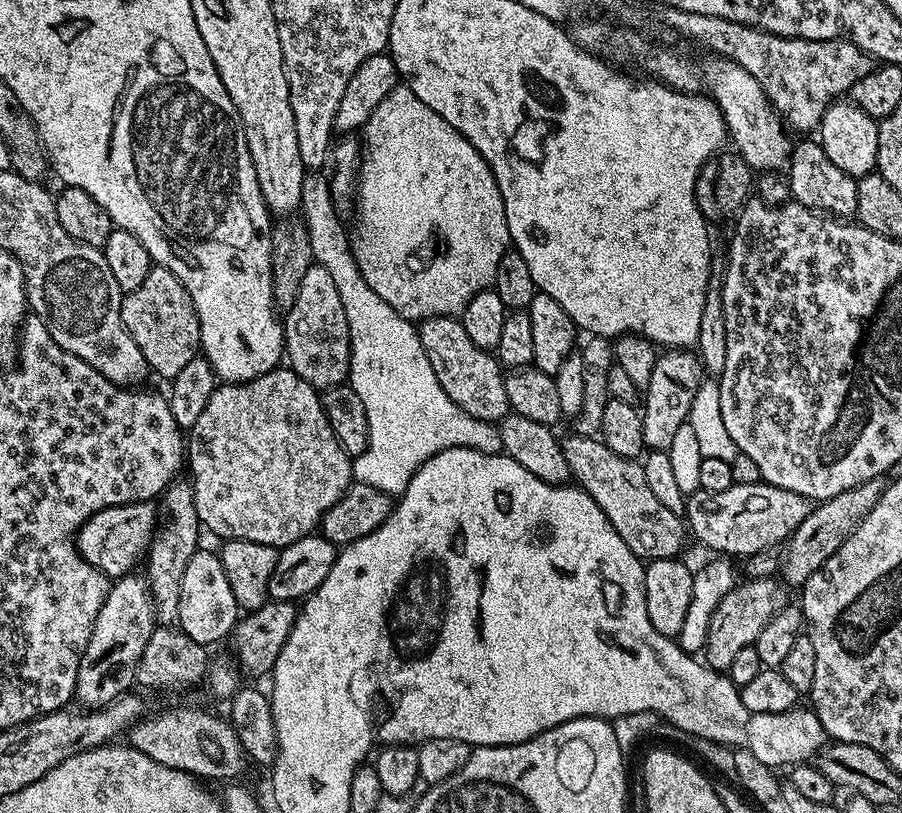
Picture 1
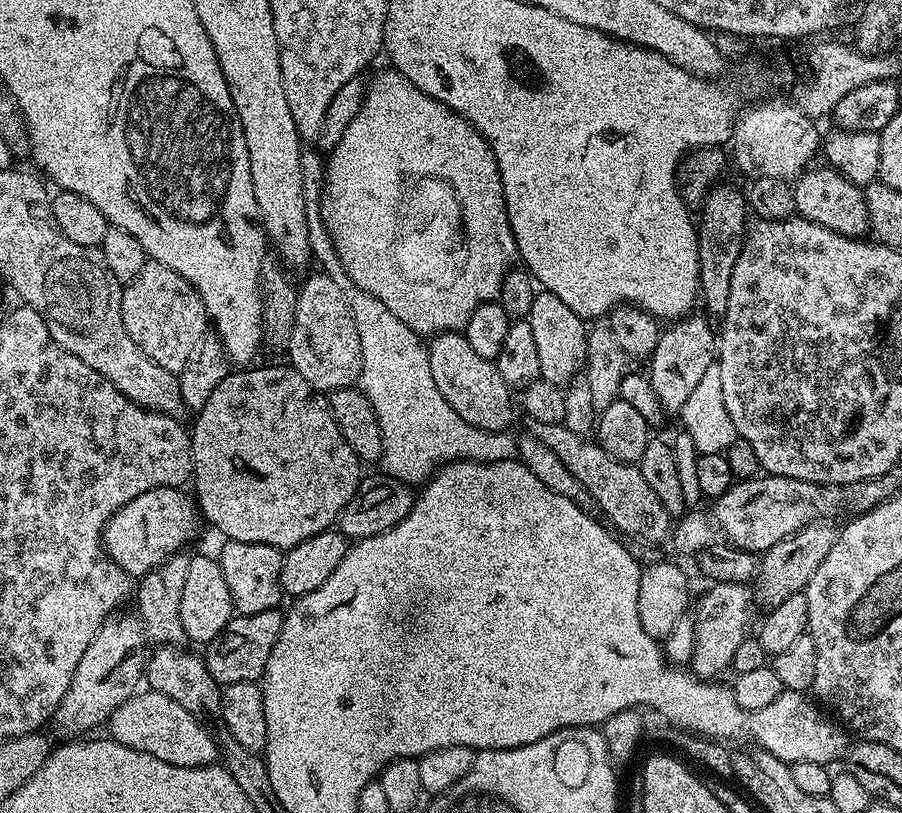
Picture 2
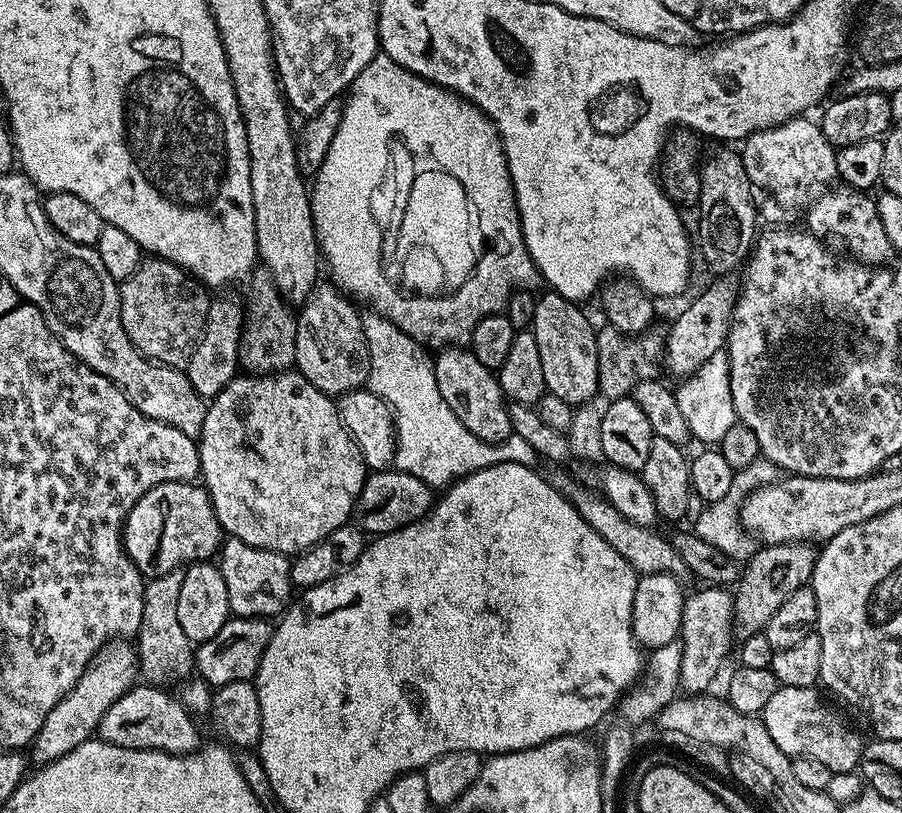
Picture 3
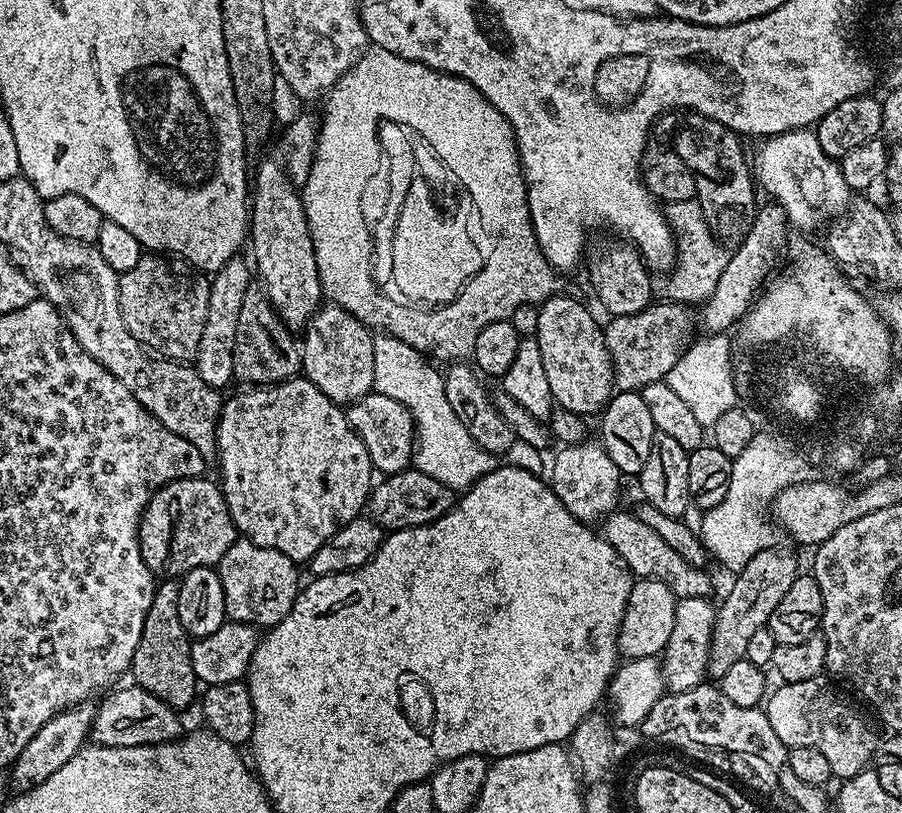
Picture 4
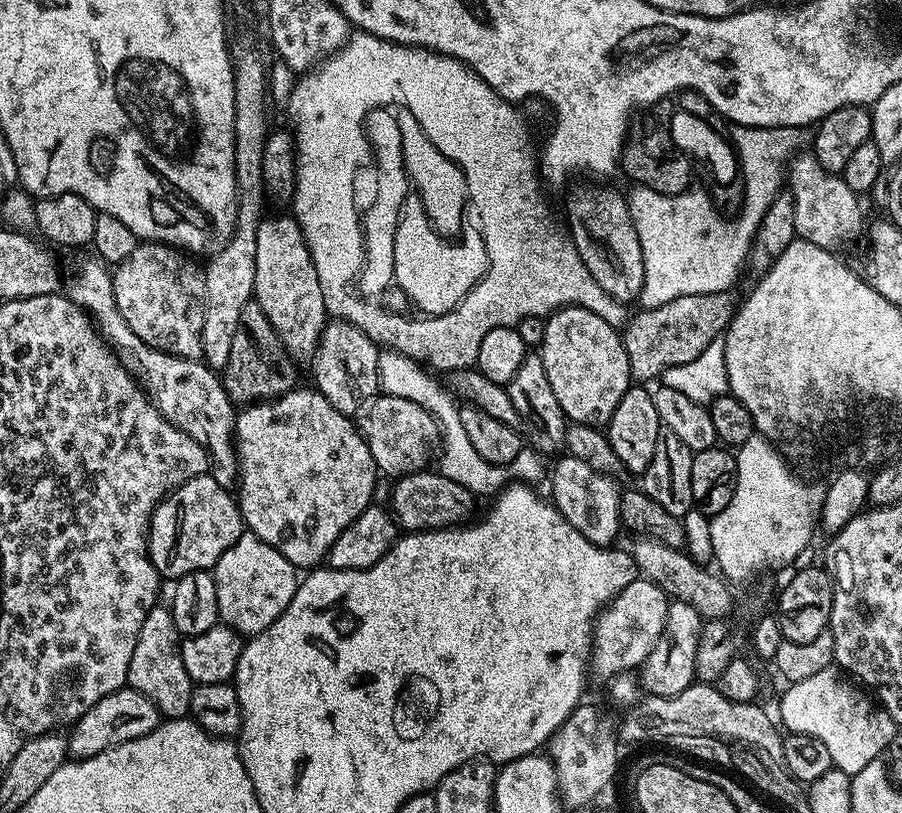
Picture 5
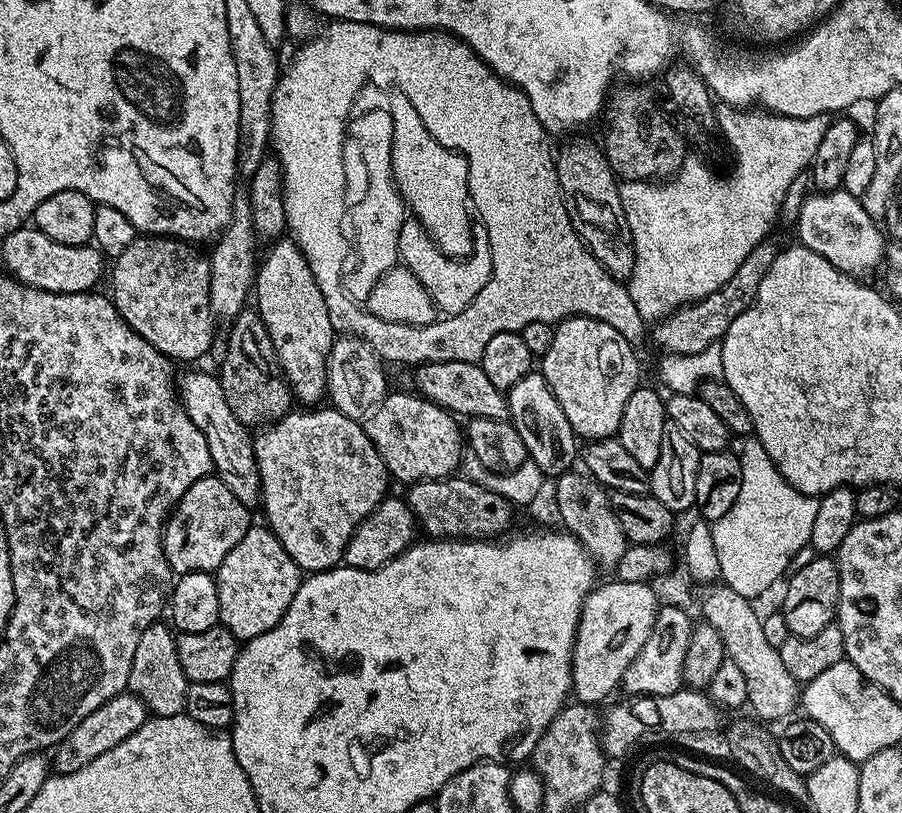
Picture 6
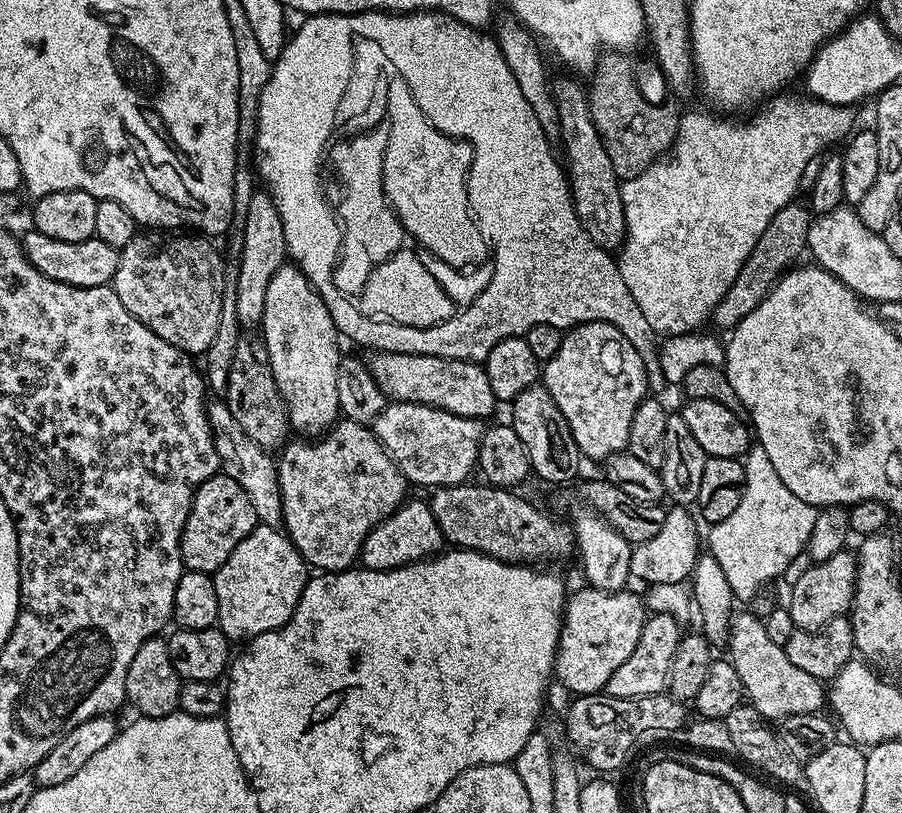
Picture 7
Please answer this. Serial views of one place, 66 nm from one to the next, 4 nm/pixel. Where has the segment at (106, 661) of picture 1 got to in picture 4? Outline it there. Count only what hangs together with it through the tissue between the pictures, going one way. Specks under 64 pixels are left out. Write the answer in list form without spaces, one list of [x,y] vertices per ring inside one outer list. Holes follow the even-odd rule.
[[[85,702],[54,714],[54,718],[50,718],[50,722],[46,722],[46,726],[42,726],[42,730],[38,730],[38,734],[34,734],[26,746],[22,746],[22,754],[12,761],[11,791],[16,794],[28,792],[34,786],[46,782],[46,778],[51,778],[56,771],[62,770],[62,766],[66,766],[66,762],[70,762],[70,758],[74,758],[74,754],[78,754],[89,743],[96,709],[95,703]]]

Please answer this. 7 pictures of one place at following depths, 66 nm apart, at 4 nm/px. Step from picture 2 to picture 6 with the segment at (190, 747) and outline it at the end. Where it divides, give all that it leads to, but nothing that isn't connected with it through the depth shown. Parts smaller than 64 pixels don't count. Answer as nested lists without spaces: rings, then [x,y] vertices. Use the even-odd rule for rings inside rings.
[[[127,690],[120,692],[98,706],[94,714],[86,714],[86,718],[82,718],[82,722],[78,722],[78,726],[74,726],[74,730],[60,740],[54,749],[56,757],[51,757],[51,767],[59,774],[74,774],[74,770],[82,770],[82,766],[94,762],[98,754],[106,754],[106,750],[114,750],[118,742],[126,742],[126,738],[130,738],[130,734],[134,734],[134,730],[141,728],[148,719],[149,710],[137,696]]]

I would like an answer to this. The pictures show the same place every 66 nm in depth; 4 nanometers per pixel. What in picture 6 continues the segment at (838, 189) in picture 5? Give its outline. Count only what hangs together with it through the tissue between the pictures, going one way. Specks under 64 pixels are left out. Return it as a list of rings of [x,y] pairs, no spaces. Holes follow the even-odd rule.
[[[816,192],[806,198],[799,218],[794,221],[794,228],[799,243],[805,248],[814,250],[814,254],[822,254],[830,266],[842,270],[853,278],[868,278],[872,271],[879,269],[884,263],[886,236],[877,221],[862,206],[859,196],[851,196],[849,192]]]

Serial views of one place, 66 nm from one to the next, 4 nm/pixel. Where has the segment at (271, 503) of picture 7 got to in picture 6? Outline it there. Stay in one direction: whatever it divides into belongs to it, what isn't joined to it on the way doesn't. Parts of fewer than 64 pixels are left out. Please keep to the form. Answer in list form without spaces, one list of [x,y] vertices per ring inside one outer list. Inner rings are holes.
[[[188,372],[178,380],[178,399],[184,405],[186,414],[198,430],[206,438],[206,446],[210,446],[210,458],[215,475],[220,477],[234,498],[252,510],[260,504],[260,477],[256,474],[256,449],[249,429],[238,418],[234,418],[234,410],[226,402],[226,394],[222,394],[219,375],[208,372]]]

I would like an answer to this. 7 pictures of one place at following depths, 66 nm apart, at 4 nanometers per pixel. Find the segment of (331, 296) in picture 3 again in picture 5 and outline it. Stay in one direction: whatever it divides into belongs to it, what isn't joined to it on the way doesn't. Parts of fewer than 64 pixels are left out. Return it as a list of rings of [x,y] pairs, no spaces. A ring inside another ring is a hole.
[[[333,319],[325,324],[320,335],[320,344],[315,356],[311,357],[312,376],[316,391],[321,392],[334,406],[334,410],[345,414],[354,414],[364,403],[380,392],[380,375],[378,374],[378,358],[381,349],[358,326],[350,326],[350,322]]]

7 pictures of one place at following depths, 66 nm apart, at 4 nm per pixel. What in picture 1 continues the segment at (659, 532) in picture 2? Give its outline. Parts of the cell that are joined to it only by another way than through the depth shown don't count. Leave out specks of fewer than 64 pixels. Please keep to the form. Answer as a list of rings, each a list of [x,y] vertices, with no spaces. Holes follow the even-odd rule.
[[[569,434],[568,437],[566,435],[563,437],[562,443],[566,462],[572,471],[572,480],[583,492],[590,494],[590,498],[594,498],[594,502],[598,502],[598,506],[602,510],[602,514],[606,514],[610,526],[614,526],[614,530],[618,530],[622,542],[626,542],[626,546],[630,546],[630,550],[634,550],[636,556],[645,562],[651,562],[653,560],[670,560],[681,555],[680,547],[684,544],[684,536],[686,537],[685,521],[676,516],[674,510],[666,510],[666,506],[662,506],[662,502],[658,502],[658,497],[650,491],[650,486],[646,483],[644,466],[639,459],[631,460],[622,454],[614,454],[614,450],[610,450],[610,446],[606,446],[604,441],[596,436]]]

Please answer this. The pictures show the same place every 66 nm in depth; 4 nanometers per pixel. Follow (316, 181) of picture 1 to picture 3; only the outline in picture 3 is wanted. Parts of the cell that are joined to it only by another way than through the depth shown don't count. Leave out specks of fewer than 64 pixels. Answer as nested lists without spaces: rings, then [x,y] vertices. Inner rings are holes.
[[[371,310],[362,315],[362,330],[366,334],[370,354],[366,387],[387,402],[396,418],[395,471],[414,474],[414,478],[422,478],[422,482],[434,490],[443,490],[457,480],[490,466],[517,464],[530,468],[537,463],[537,454],[526,438],[513,435],[506,442],[482,442],[482,438],[470,434],[470,430],[458,422],[454,410],[446,406],[446,398],[442,398],[438,390],[434,360],[425,345],[410,338],[410,334],[402,334],[394,322]]]

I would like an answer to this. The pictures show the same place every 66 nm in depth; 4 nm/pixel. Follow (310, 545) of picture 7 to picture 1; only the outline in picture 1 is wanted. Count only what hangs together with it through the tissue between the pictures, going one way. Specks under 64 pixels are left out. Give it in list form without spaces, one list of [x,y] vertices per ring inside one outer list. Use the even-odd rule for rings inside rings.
[[[288,366],[271,368],[269,372],[262,372],[258,378],[253,380],[224,382],[216,387],[210,394],[210,402],[206,402],[206,410],[202,410],[198,422],[194,422],[194,426],[187,433],[186,460],[190,468],[192,464],[190,479],[194,490],[194,502],[198,510],[198,518],[207,531],[209,528],[214,535],[220,536],[221,541],[249,540],[277,550],[284,548],[290,542],[298,542],[298,538],[315,533],[320,520],[326,514],[326,510],[330,510],[330,506],[334,506],[334,502],[338,502],[344,497],[345,490],[353,483],[353,457],[346,454],[342,442],[338,442],[334,430],[330,430],[330,422],[322,410],[320,392]]]

